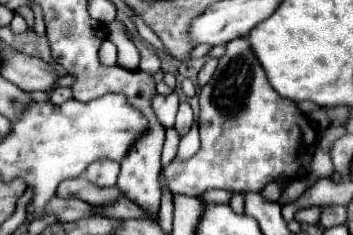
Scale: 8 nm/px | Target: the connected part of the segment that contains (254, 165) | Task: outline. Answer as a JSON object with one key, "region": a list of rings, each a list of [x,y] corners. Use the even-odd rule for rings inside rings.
{"region":[[[245,38],[233,40],[227,46],[225,56],[221,56],[219,66],[213,74],[213,78],[205,84],[205,88],[199,94],[199,106],[201,106],[201,148],[195,156],[187,160],[173,158],[171,164],[163,168],[163,178],[167,182],[167,188],[171,194],[185,194],[199,198],[209,188],[223,188],[223,190],[235,190],[235,192],[259,192],[265,184],[275,182],[277,178],[283,180],[307,180],[309,186],[313,186],[319,178],[311,172],[311,158],[307,158],[309,142],[305,136],[309,136],[307,118],[297,110],[295,102],[289,102],[287,98],[281,98],[267,82],[265,72],[261,70],[261,64],[257,62],[255,54],[249,50],[249,44]]]}

